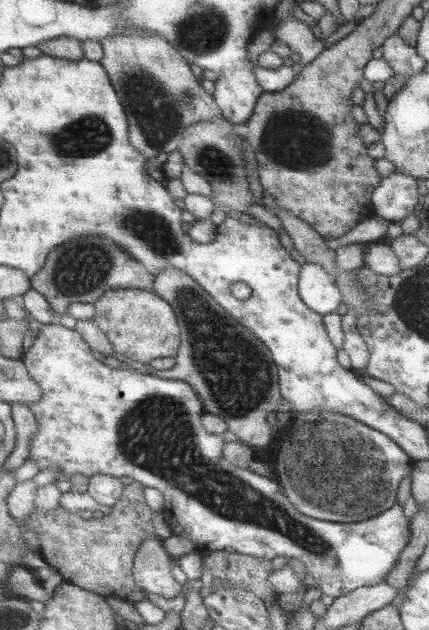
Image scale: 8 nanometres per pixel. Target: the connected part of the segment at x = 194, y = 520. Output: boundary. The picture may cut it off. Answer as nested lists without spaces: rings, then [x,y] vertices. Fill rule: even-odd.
[[[58,321],[52,324],[41,324],[38,338],[32,346],[32,349],[25,353],[23,362],[34,382],[40,384],[43,394],[42,399],[36,403],[30,403],[29,409],[33,412],[38,424],[37,433],[32,439],[30,453],[28,459],[32,457],[40,469],[56,468],[60,472],[60,480],[69,481],[76,474],[86,476],[91,479],[96,474],[106,474],[108,476],[122,476],[134,479],[134,482],[140,482],[145,487],[157,489],[164,498],[164,516],[171,527],[172,533],[189,539],[196,545],[197,550],[202,552],[211,550],[226,550],[228,546],[232,547],[236,552],[252,555],[258,558],[275,559],[277,556],[287,556],[288,558],[297,558],[306,566],[306,572],[314,578],[316,586],[322,590],[322,594],[329,594],[336,598],[352,593],[360,587],[374,586],[385,581],[385,578],[396,568],[398,561],[401,559],[402,551],[410,542],[411,537],[411,521],[406,518],[402,506],[394,505],[390,510],[377,517],[369,518],[364,522],[326,522],[318,518],[312,518],[302,514],[295,504],[288,498],[288,495],[281,489],[281,484],[274,479],[264,477],[248,468],[241,468],[231,463],[224,454],[226,448],[226,440],[222,435],[211,433],[206,430],[205,424],[202,422],[206,414],[205,403],[201,400],[199,393],[188,383],[182,380],[166,380],[166,378],[158,378],[151,374],[142,374],[136,370],[121,368],[110,368],[108,364],[100,362],[92,348],[86,343],[86,340],[74,328],[66,328],[60,325]]]

